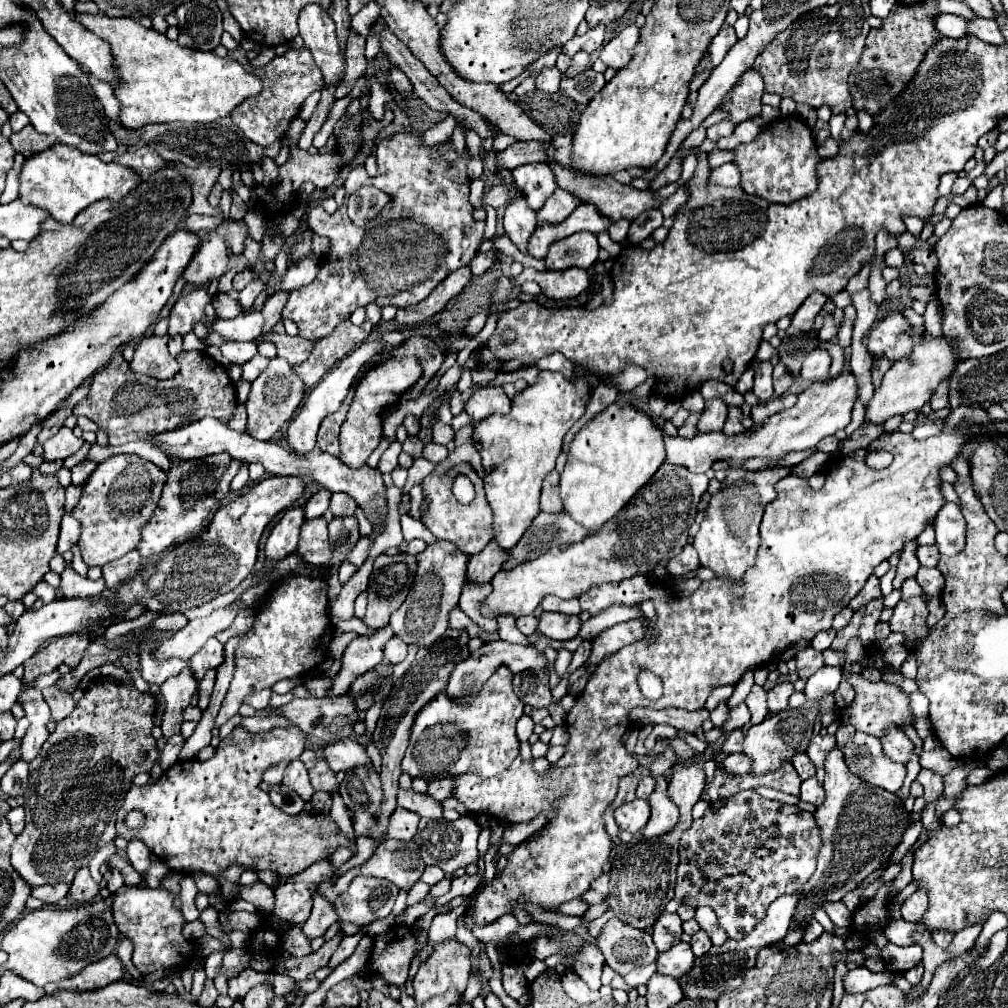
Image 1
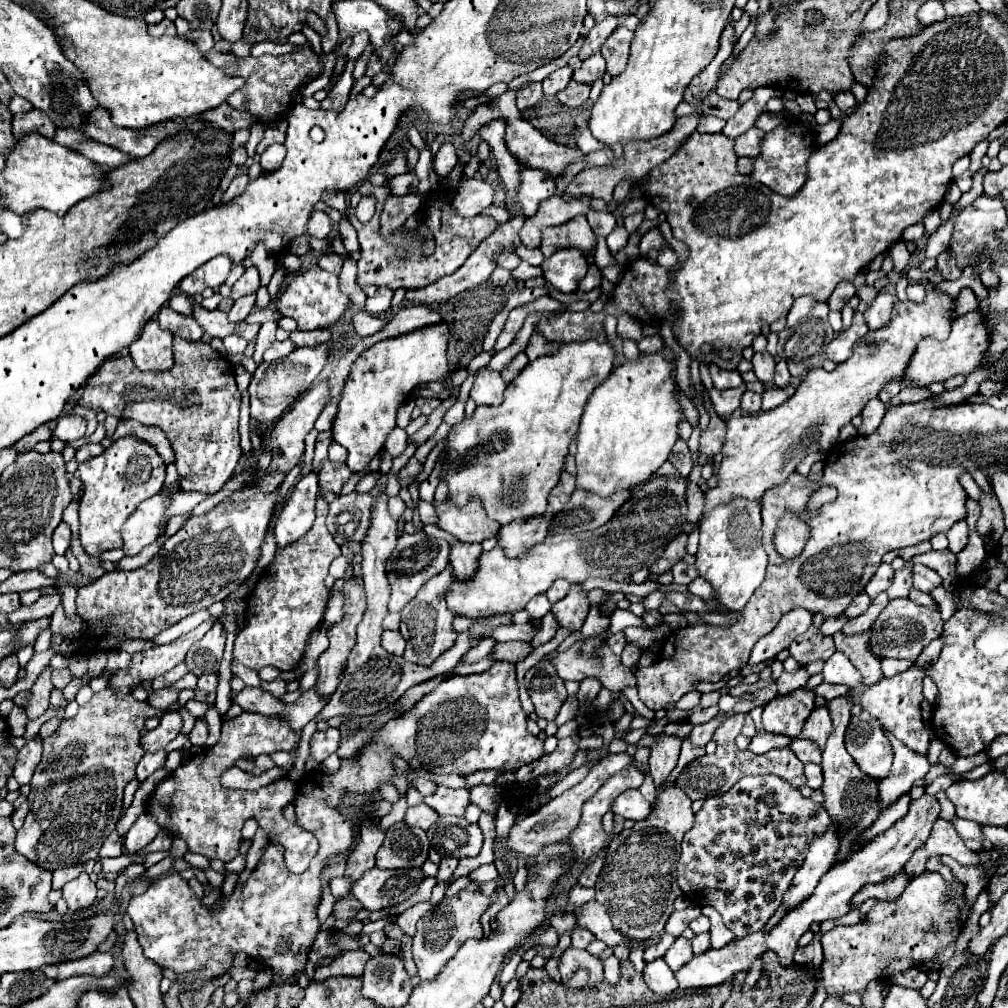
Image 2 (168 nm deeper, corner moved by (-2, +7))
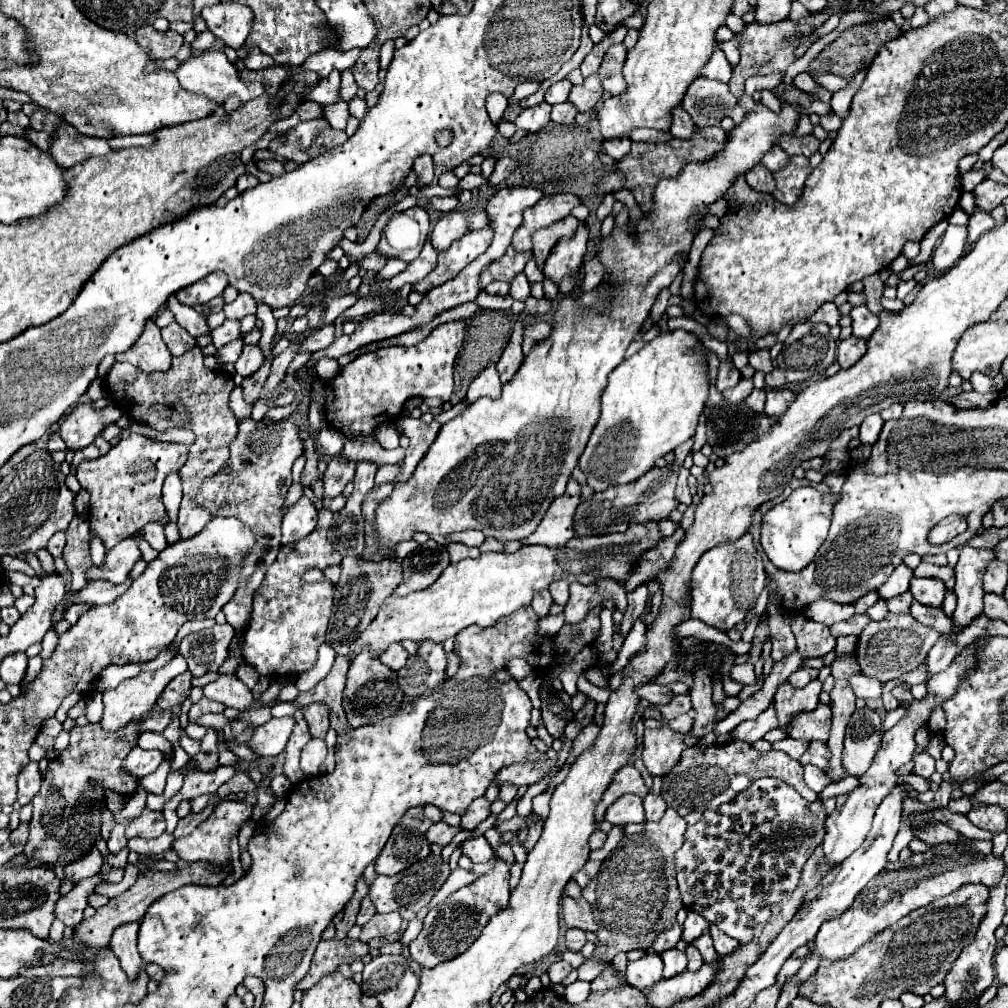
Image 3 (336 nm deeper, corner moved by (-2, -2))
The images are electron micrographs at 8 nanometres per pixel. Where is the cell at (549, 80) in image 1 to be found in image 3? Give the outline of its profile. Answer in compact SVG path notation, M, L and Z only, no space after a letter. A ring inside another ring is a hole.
M562 79L558 83L554 83L548 91L546 91L546 103L554 105L554 103L564 103L568 101L568 93L570 93L572 83L568 79Z

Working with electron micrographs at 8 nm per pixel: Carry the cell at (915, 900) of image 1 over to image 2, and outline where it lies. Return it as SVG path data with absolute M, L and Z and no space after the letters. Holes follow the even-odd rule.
M924 872L916 876L908 890L904 890L894 902L878 902L866 916L864 922L856 926L834 926L822 936L824 962L822 962L822 980L828 994L846 994L846 992L864 992L864 986L876 978L888 978L894 972L908 970L912 966L922 966L924 970L938 970L940 966L930 964L930 960L946 948L958 936L958 928L954 926L954 918L964 904L964 886L958 882L952 890L948 890L946 880L938 872Z

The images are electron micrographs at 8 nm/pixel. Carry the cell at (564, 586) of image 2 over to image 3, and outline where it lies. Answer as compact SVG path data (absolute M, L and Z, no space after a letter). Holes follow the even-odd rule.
M554 581L550 585L550 593L556 603L560 603L560 605L568 603L568 583L566 581Z

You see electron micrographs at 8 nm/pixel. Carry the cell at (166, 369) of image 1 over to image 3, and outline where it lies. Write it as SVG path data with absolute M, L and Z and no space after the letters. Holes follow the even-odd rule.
M150 319L140 335L140 339L132 345L132 349L118 353L116 361L128 361L136 367L140 367L142 371L168 371L172 355L160 335L160 329L156 327L156 323Z

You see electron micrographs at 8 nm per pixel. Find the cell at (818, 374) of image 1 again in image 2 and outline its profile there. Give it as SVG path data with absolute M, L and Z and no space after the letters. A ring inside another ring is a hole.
M854 312L854 322L848 330L840 332L840 336L834 338L834 342L828 344L828 350L826 350L826 358L832 360L832 362L844 362L846 358L852 356L852 346L868 332L868 326L866 326L866 320L862 316L862 312Z

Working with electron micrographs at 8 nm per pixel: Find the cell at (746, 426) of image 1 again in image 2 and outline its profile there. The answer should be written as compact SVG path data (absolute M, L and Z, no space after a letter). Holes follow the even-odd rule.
M746 390L744 396L742 396L742 412L746 412L746 414L758 414L760 402L762 402L762 398L758 394Z

